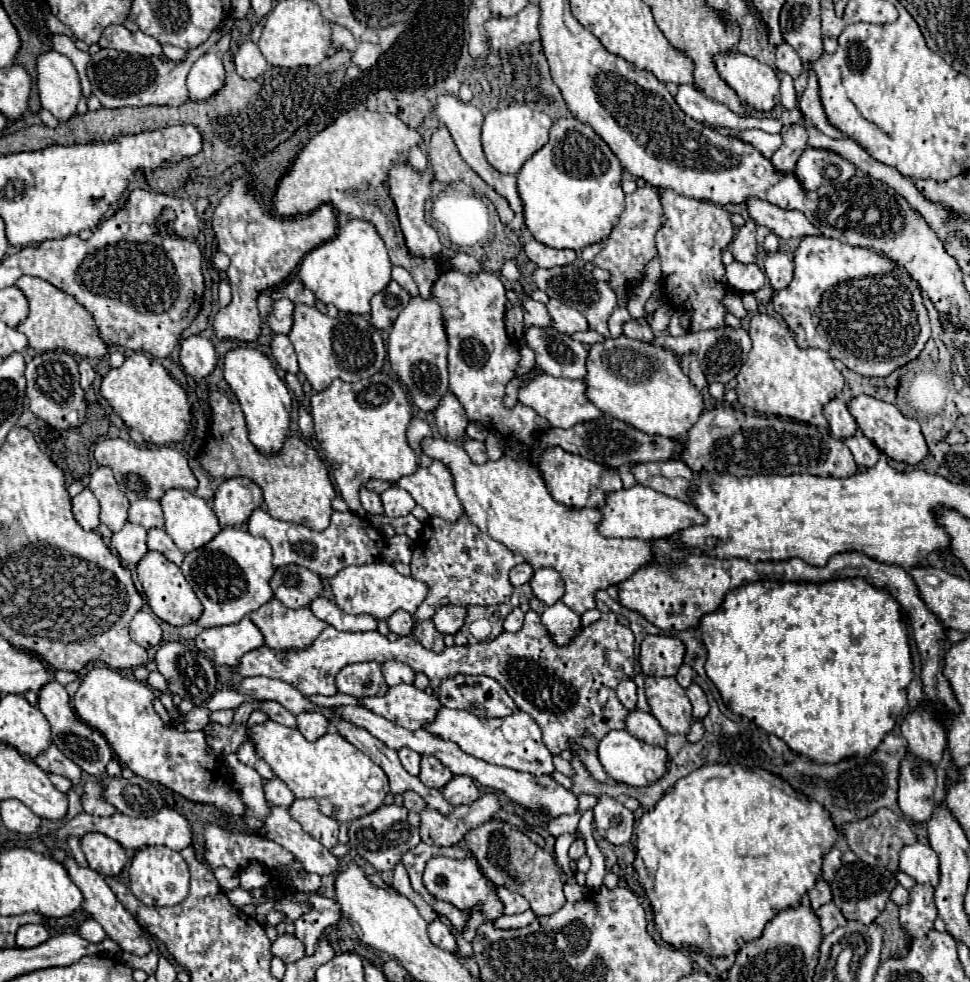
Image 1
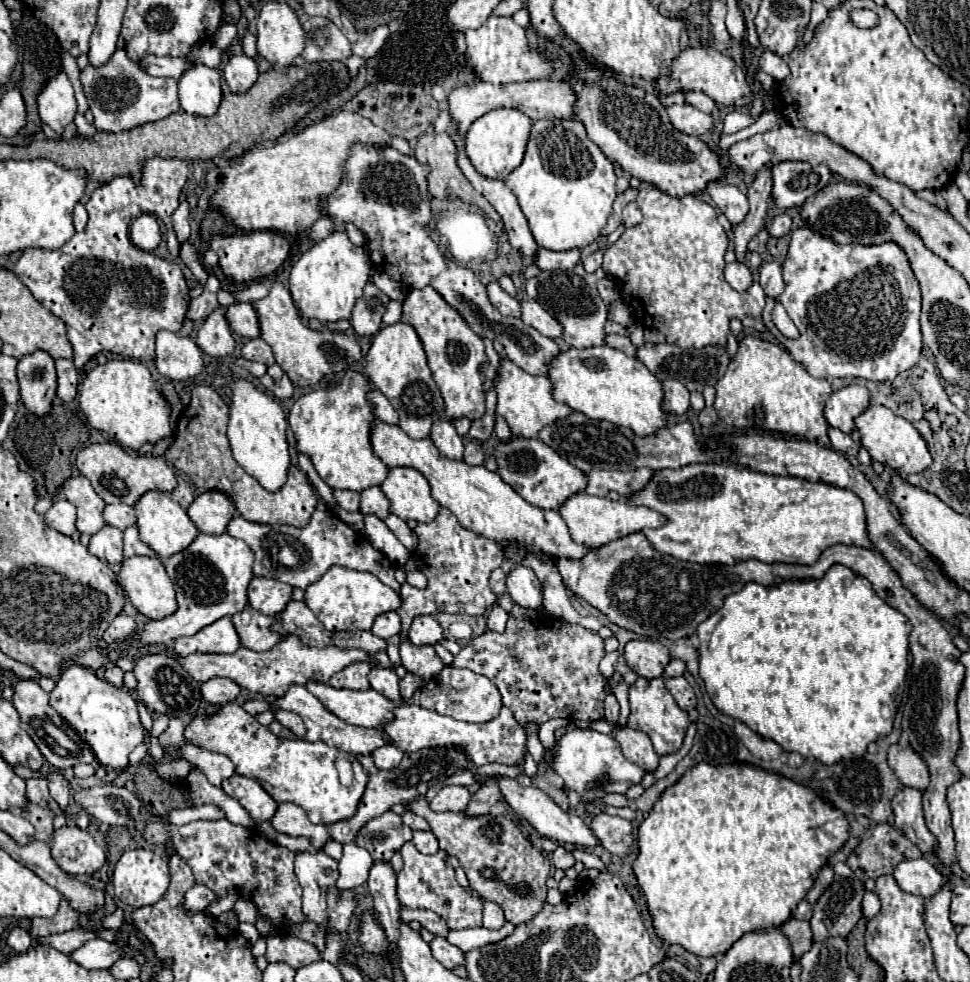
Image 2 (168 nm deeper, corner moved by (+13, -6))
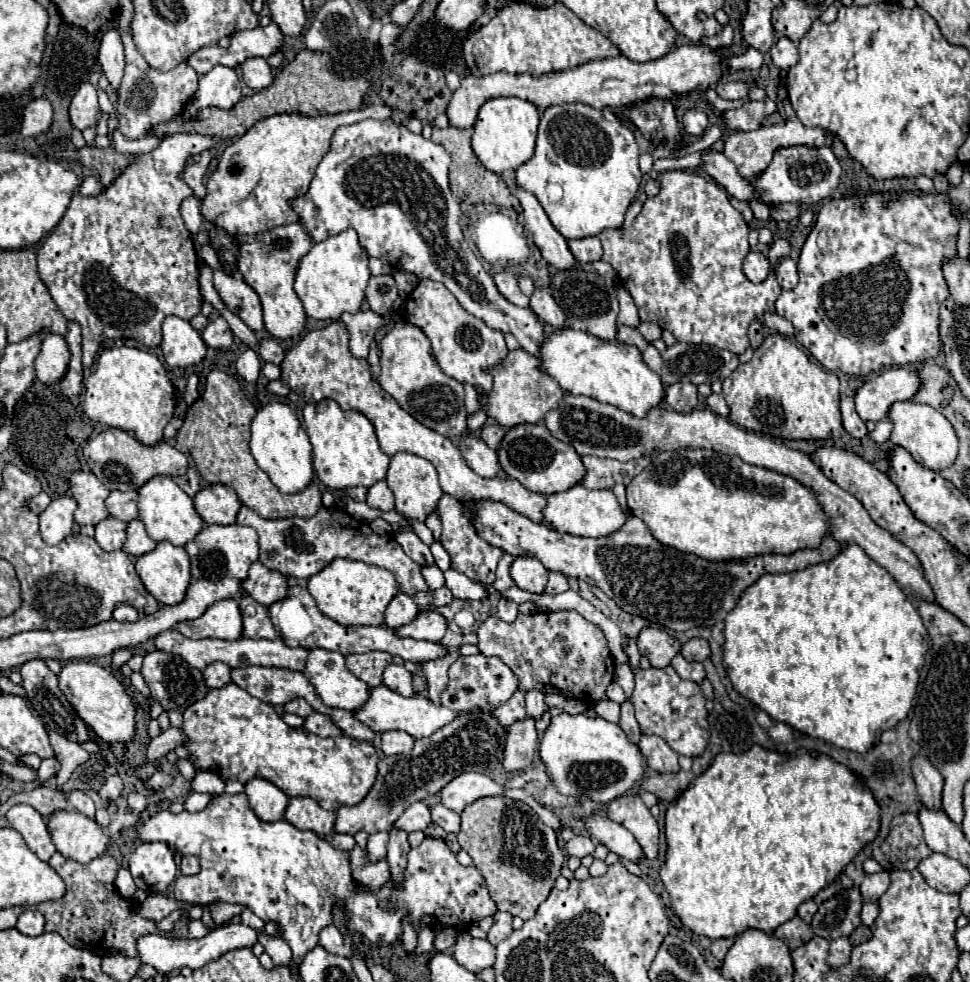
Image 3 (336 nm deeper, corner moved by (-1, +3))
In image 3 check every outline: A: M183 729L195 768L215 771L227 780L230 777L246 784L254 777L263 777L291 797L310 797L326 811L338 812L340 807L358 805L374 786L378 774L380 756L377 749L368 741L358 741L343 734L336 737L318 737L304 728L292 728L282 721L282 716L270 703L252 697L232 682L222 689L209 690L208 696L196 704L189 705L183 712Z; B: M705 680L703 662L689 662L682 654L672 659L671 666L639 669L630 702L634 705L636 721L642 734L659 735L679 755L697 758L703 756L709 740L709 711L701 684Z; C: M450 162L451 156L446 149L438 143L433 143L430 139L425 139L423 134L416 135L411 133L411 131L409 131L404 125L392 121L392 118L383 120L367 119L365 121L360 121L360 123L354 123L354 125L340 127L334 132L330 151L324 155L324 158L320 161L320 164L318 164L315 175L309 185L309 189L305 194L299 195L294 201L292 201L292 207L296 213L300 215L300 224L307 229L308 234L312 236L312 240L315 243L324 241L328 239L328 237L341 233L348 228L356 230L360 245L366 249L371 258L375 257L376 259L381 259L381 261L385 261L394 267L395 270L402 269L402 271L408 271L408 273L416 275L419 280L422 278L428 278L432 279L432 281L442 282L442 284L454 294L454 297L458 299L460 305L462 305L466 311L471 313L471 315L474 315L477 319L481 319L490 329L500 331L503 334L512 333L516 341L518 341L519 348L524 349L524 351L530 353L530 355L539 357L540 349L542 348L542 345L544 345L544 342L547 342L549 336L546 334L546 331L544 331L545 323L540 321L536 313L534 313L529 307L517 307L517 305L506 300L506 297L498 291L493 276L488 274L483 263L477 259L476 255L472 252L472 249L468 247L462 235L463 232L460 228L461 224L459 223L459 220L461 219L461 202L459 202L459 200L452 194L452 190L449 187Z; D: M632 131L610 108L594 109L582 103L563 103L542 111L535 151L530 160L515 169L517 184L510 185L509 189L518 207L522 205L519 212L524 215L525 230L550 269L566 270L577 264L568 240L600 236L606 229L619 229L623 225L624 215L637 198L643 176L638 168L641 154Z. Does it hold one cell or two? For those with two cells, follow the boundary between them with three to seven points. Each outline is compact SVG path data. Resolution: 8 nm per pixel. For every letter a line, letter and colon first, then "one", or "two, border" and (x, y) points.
A: one
B: two, border (671, 665), (681, 678), (691, 680), (700, 685)
C: one
D: two, border (516, 184), (525, 190), (529, 190), (534, 195), (551, 224), (567, 240)

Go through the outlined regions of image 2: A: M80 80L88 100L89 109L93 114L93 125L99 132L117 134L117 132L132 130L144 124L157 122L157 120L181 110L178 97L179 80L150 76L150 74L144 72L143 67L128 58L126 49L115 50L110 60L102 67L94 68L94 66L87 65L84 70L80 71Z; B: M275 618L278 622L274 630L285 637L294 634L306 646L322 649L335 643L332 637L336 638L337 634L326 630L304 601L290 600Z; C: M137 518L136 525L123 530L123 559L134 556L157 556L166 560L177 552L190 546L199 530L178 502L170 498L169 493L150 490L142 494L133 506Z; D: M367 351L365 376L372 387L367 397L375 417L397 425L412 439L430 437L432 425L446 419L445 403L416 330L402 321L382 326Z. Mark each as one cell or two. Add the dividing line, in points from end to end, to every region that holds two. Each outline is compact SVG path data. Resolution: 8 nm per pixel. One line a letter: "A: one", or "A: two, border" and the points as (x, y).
A: one
B: one
C: two, border (136, 525), (138, 536), (155, 555)
D: two, border (372, 388), (377, 389), (387, 399), (397, 414), (397, 424)

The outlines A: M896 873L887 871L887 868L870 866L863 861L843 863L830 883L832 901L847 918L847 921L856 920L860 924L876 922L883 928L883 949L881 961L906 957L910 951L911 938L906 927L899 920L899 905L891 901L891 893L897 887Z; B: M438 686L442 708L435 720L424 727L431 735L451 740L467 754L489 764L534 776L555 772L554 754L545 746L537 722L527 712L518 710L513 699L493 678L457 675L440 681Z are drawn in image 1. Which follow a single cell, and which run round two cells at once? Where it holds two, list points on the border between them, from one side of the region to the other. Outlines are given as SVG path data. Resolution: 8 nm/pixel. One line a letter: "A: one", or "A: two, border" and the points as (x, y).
A: two, border (889, 898), (882, 910), (874, 921)
B: two, border (442, 707), (467, 710), (482, 717), (502, 717), (518, 710)

